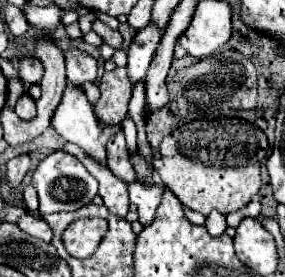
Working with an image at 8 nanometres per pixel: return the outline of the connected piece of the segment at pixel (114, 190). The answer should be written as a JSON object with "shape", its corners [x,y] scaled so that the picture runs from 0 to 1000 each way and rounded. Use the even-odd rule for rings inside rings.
{"shape":[[[228,516],[221,523],[228,545],[270,560],[284,574],[284,588],[312,610],[312,625],[347,653],[347,704],[368,726],[368,747],[382,755],[382,769],[404,769],[418,783],[446,776],[453,755],[453,711],[446,711],[446,661],[432,661],[425,646],[411,646],[375,603],[333,588],[319,567],[298,560],[291,538],[277,538],[270,523]]]}

